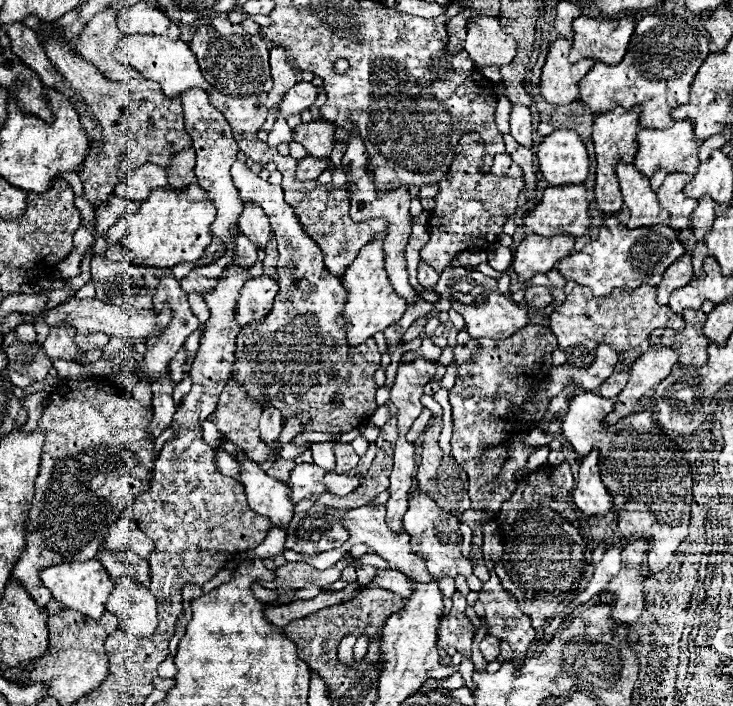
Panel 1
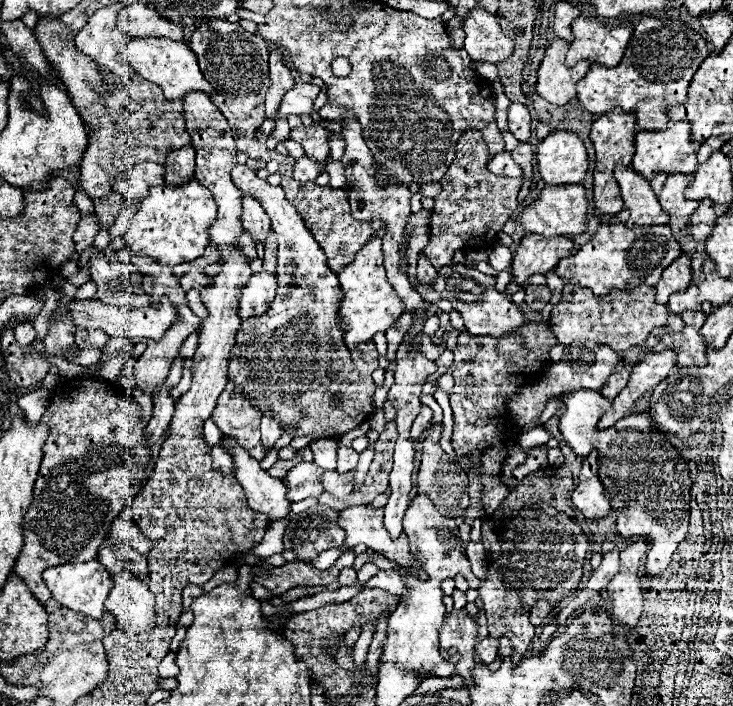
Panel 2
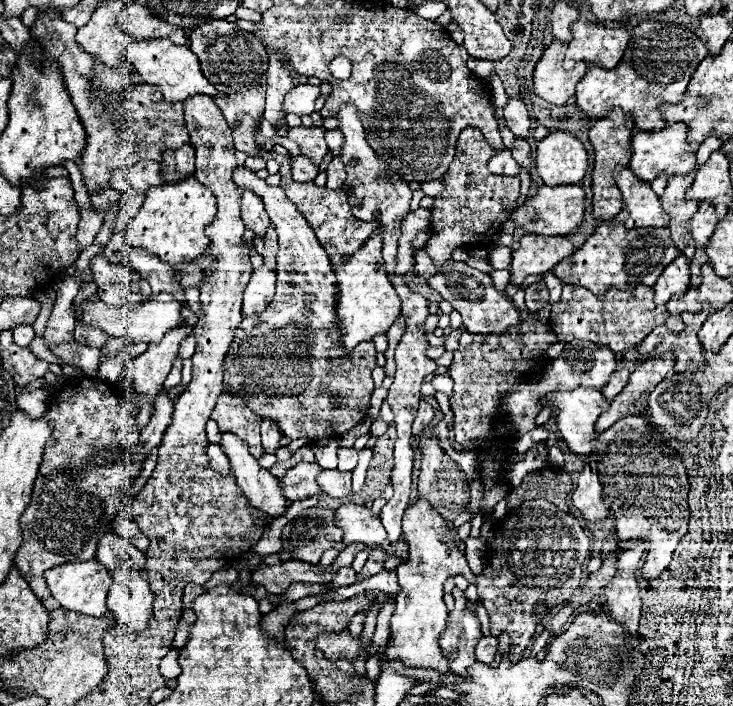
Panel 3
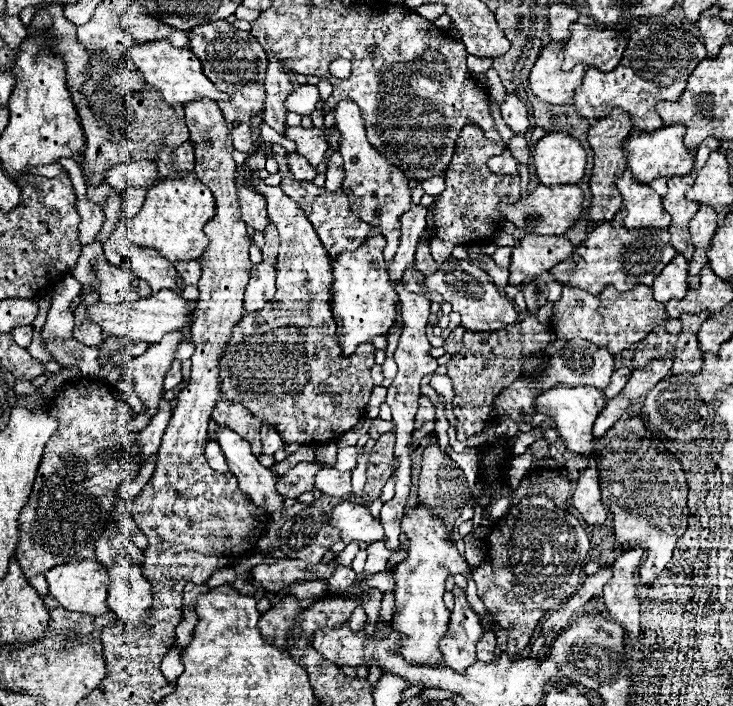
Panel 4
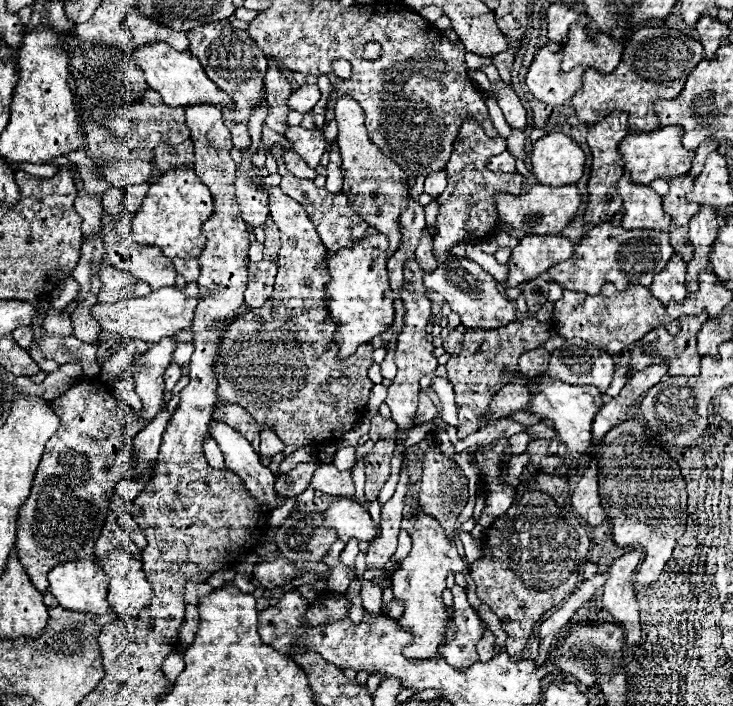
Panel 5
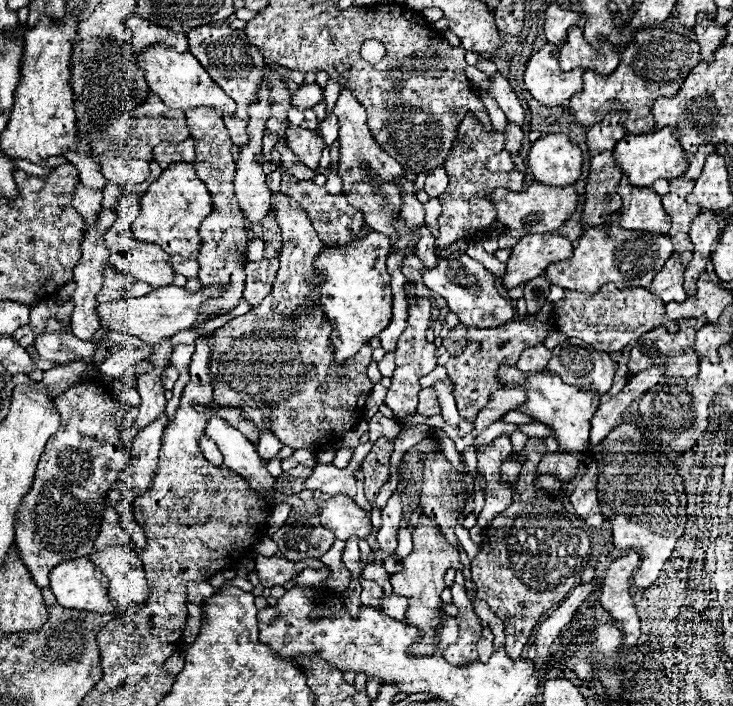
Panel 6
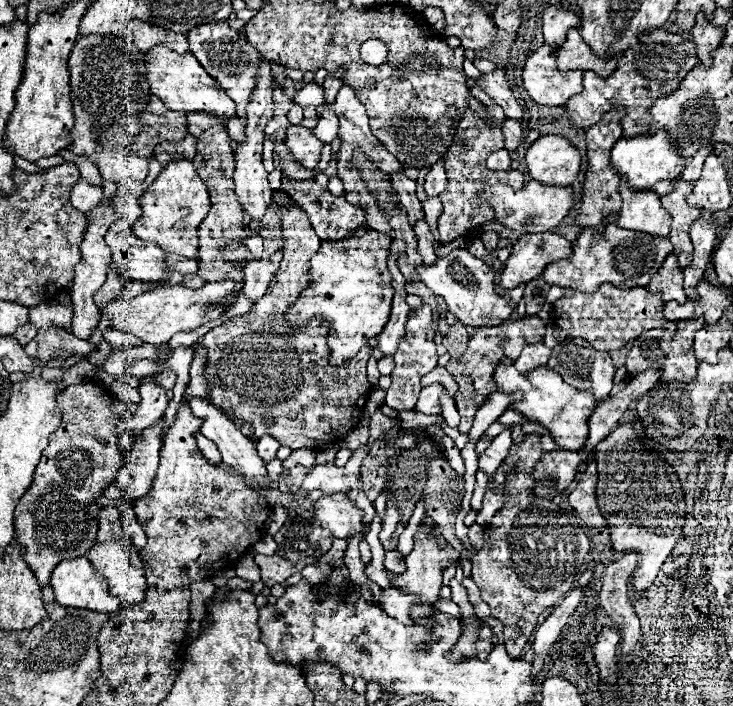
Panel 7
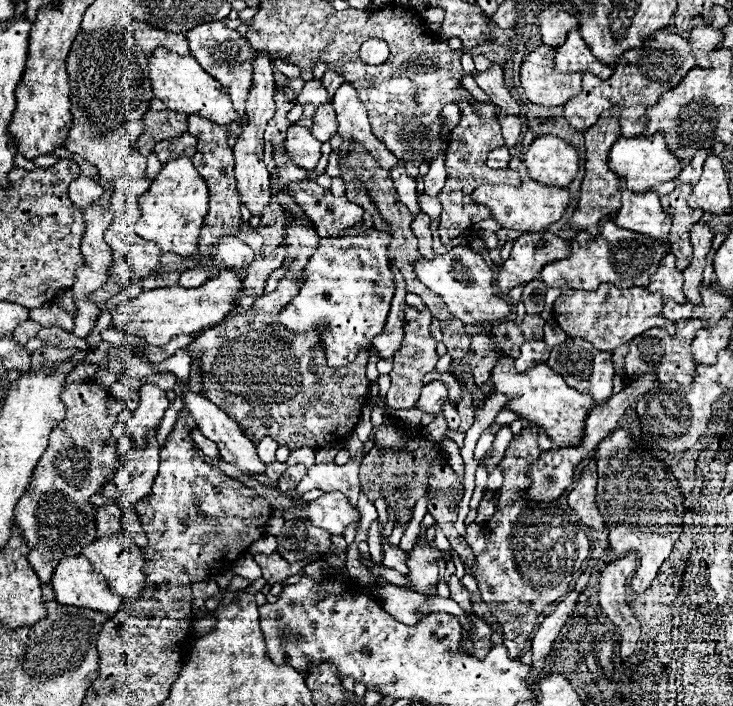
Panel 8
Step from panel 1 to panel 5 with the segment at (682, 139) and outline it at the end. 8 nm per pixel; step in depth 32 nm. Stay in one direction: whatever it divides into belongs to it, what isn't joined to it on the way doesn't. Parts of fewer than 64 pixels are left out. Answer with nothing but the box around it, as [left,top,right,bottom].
[620,126,694,186]

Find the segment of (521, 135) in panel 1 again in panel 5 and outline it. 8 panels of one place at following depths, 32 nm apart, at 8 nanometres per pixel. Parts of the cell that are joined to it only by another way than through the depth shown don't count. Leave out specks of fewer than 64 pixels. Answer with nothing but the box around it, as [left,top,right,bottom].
[498,82,526,130]

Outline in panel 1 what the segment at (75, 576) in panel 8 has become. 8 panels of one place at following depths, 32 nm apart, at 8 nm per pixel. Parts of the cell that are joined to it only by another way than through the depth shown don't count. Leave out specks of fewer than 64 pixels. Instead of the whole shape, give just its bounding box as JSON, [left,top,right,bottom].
[40,560,114,620]

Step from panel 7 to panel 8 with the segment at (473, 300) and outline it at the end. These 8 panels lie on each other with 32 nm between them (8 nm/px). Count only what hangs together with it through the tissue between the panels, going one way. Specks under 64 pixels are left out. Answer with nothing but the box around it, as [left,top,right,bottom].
[414,246,510,326]

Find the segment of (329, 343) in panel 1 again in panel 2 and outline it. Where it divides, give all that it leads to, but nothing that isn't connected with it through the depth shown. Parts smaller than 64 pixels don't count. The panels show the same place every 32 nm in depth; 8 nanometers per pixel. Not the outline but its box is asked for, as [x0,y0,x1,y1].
[228,164,380,436]

